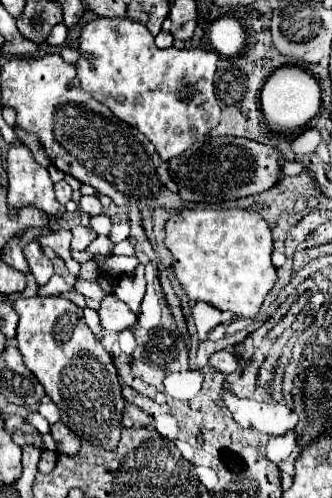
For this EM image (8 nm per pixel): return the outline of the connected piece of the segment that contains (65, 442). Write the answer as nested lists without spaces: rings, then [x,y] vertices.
[[[56,422],[54,426],[50,426],[50,434],[56,442],[56,450],[66,454],[66,456],[74,456],[80,450],[80,438],[76,434],[70,432],[70,428],[66,428],[62,422]]]

